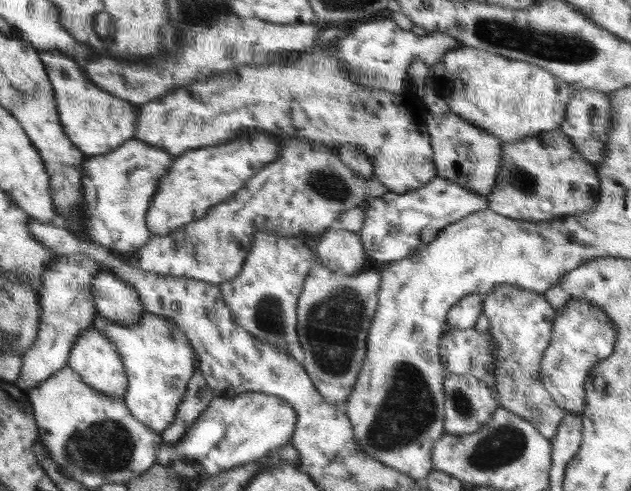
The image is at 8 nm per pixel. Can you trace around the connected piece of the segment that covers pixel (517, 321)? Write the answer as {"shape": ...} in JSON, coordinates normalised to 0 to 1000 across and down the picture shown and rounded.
{"shape":[[[799,576],[769,601],[765,640],[777,650],[784,709],[783,804],[789,827],[805,833],[840,859],[862,892],[883,888],[886,866],[897,841],[884,831],[856,770],[856,741],[865,703],[872,699],[875,660],[883,635],[861,597],[830,591],[819,580]]]}

